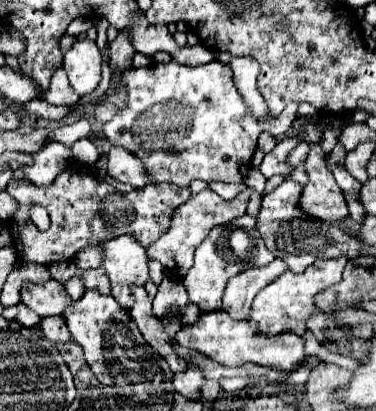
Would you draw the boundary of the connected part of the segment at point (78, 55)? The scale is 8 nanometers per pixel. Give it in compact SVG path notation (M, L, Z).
M88 38L76 40L72 44L72 48L64 54L62 66L70 78L70 86L80 96L94 92L96 86L100 84L102 54L96 42Z

